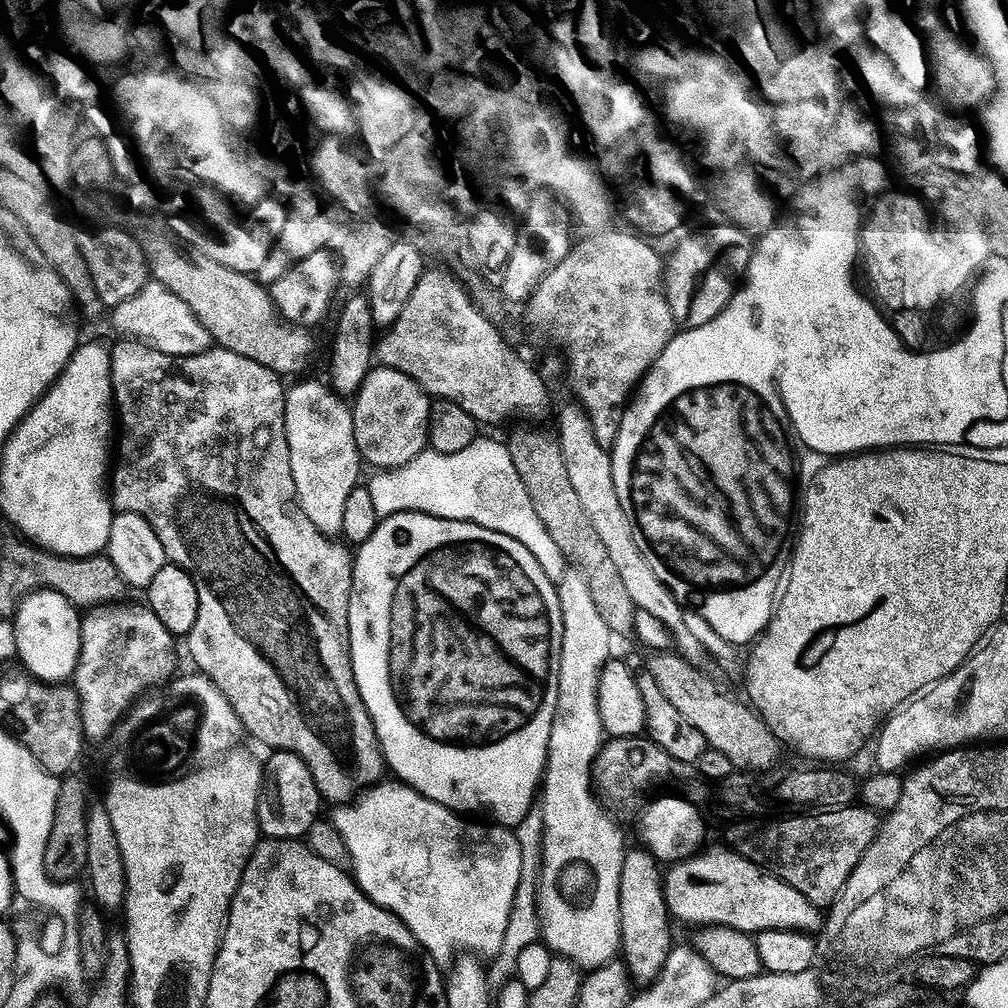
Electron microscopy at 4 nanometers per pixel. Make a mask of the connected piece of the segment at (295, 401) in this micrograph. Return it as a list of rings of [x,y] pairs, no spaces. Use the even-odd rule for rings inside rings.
[[[306,380],[291,386],[285,391],[284,400],[284,429],[287,434],[287,448],[290,450],[291,460],[291,474],[293,476],[298,502],[306,517],[318,527],[320,531],[327,536],[334,536],[340,532],[342,526],[343,509],[346,501],[346,497],[350,494],[351,490],[359,483],[360,478],[358,474],[360,472],[360,466],[362,467],[362,459],[358,453],[356,443],[354,442],[354,430],[353,430],[353,416],[352,411],[345,399],[342,399],[337,393],[331,392],[331,389],[324,383],[316,382],[314,380]]]

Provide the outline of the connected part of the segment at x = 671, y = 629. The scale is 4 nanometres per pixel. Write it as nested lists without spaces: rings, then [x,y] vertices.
[[[575,403],[561,408],[558,414],[558,434],[556,433],[563,458],[567,464],[570,481],[578,492],[578,498],[593,523],[595,533],[601,538],[605,548],[607,563],[612,563],[611,571],[615,573],[626,586],[632,603],[636,608],[646,610],[664,624],[665,633],[676,639],[679,655],[699,669],[707,669],[710,664],[708,651],[692,637],[692,631],[686,627],[685,605],[674,598],[672,591],[667,588],[654,570],[650,570],[650,562],[638,550],[638,542],[634,542],[634,534],[630,530],[630,518],[618,501],[618,494],[614,488],[611,455],[607,449],[602,448],[593,436],[592,424],[582,408]]]

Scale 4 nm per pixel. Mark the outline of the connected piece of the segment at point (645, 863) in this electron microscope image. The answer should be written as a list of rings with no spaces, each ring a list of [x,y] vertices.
[[[635,847],[625,853],[619,878],[620,947],[622,964],[629,977],[640,986],[648,986],[662,970],[674,939],[668,929],[670,915],[664,899],[662,874],[656,868],[658,862],[649,850]]]

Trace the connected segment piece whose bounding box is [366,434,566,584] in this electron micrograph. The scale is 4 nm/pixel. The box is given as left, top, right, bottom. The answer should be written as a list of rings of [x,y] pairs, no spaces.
[[[480,434],[472,439],[465,449],[454,453],[440,453],[431,448],[425,448],[409,462],[396,468],[379,469],[373,474],[370,480],[367,479],[366,485],[379,517],[383,518],[396,512],[412,511],[430,513],[431,516],[444,517],[447,520],[472,521],[484,529],[504,533],[524,543],[534,554],[538,564],[546,569],[548,578],[555,584],[563,576],[566,569],[565,553],[562,553],[554,544],[554,540],[550,538],[550,534],[539,521],[538,514],[532,507],[532,500],[512,462],[507,445],[501,439],[498,441]]]

